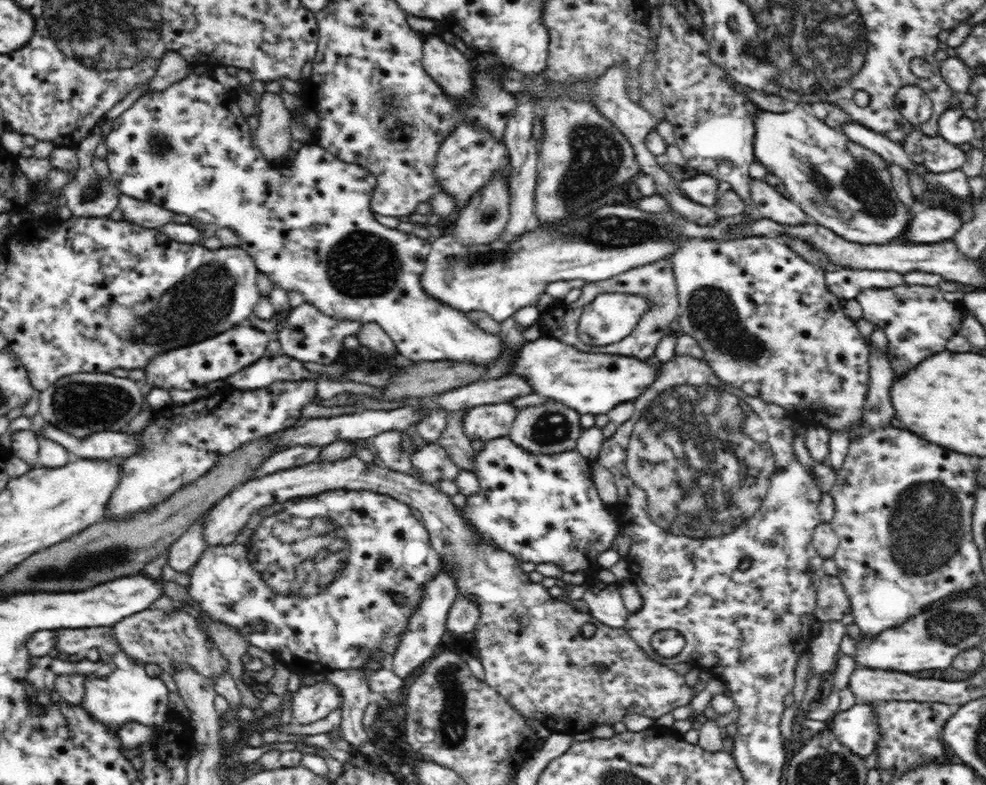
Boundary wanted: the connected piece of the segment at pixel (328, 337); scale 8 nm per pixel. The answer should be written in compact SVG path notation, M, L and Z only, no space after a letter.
M303 302L286 316L283 329L274 338L280 341L281 353L290 358L300 362L330 364L337 361L340 350L343 348L343 341L348 336L355 336L361 330L361 326L362 324L355 320L330 318L309 302Z

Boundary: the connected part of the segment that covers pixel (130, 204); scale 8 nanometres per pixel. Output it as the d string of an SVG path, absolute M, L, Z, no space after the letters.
M120 193L118 210L122 211L122 219L139 225L142 228L159 229L172 222L174 214L170 210L152 204L152 202L136 200Z

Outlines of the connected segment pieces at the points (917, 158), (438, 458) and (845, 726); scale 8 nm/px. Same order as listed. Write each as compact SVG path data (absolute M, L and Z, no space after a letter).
M918 128L901 142L908 158L915 164L924 165L929 172L950 172L959 169L965 162L965 152L958 144L950 144L939 134L928 136Z
M430 443L411 455L411 463L417 470L416 481L436 484L442 479L454 480L461 469L448 457L443 447Z
M856 703L848 711L838 711L829 725L832 735L859 758L868 758L877 747L878 721L872 704Z

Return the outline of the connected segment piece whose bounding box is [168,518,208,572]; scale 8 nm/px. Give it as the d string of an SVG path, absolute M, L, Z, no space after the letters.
M202 518L192 523L186 532L168 549L168 564L178 572L189 570L198 562L208 544L202 535Z

